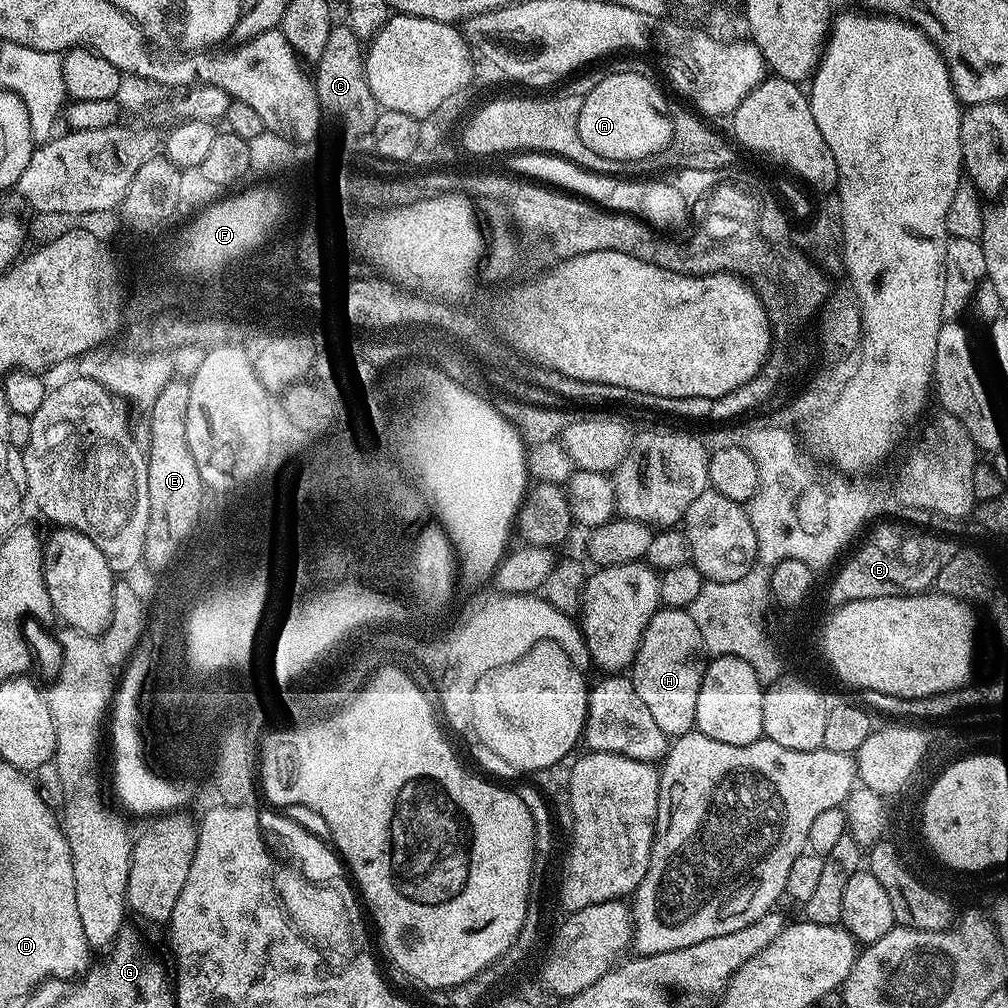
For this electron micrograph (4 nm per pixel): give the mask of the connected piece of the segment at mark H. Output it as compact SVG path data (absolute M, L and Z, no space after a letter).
M665 607L657 610L642 634L630 678L634 682L634 690L638 690L638 698L642 698L662 734L675 738L695 729L698 690L702 686L705 667L702 633L698 631L691 611Z

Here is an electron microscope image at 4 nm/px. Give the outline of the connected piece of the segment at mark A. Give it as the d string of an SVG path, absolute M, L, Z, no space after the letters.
M612 72L604 76L589 91L583 93L582 110L578 114L578 132L582 134L582 142L590 146L602 158L610 162L616 160L644 160L655 158L668 148L672 140L672 118L668 111L670 101L664 97L664 92L648 76L640 72Z

